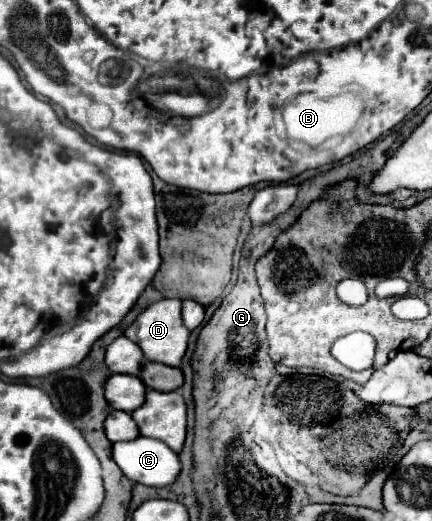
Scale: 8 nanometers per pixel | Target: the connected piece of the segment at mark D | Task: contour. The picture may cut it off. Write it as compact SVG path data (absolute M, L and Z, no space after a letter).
M159 300L151 304L127 328L125 336L141 346L147 360L169 364L169 366L181 366L181 360L187 352L187 342L189 342L189 330L181 320L181 300Z

